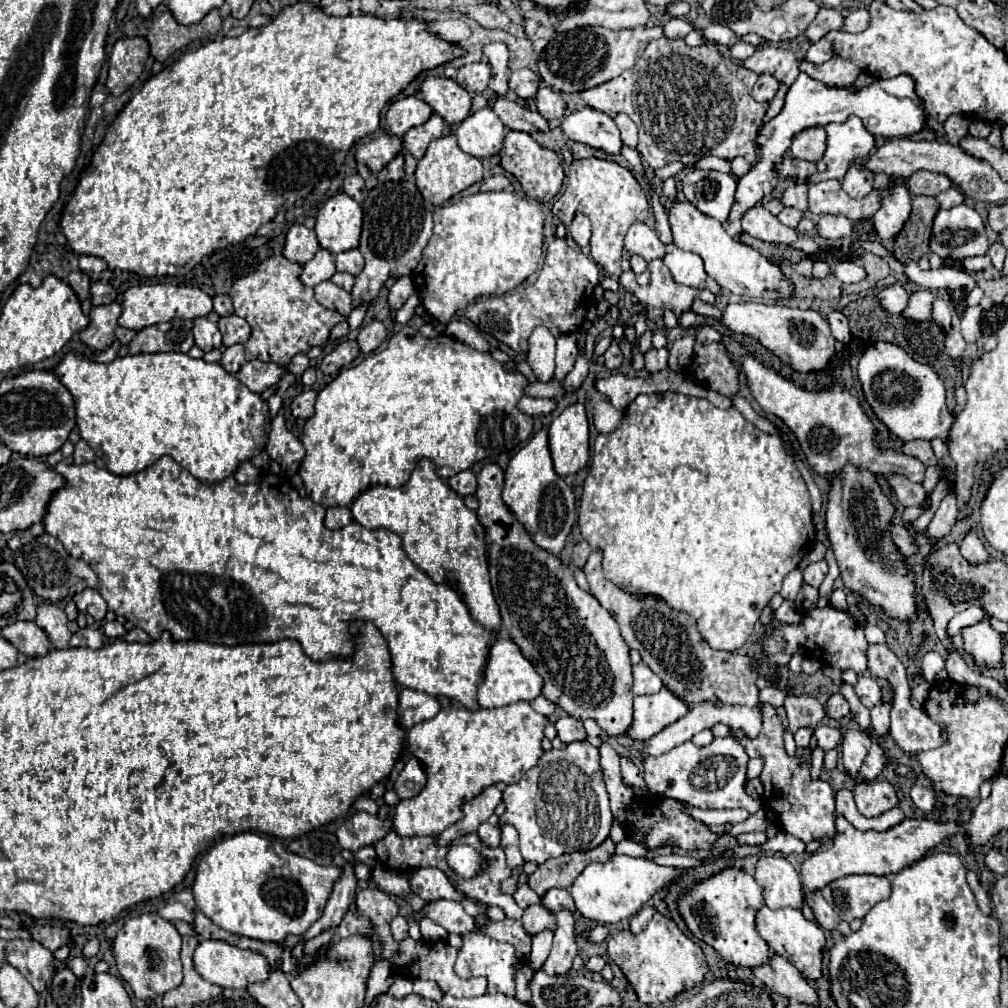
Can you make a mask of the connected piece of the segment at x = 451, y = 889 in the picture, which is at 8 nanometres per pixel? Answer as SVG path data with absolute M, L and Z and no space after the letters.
M437 867L416 869L412 873L409 883L413 893L423 897L425 901L435 901L435 899L455 899L455 901L461 901L463 899L463 893Z

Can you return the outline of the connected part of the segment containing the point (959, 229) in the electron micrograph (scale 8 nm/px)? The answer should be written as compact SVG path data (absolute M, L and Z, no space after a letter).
M959 205L953 209L941 209L935 215L931 251L939 257L965 259L989 253L989 239L981 215L969 207Z

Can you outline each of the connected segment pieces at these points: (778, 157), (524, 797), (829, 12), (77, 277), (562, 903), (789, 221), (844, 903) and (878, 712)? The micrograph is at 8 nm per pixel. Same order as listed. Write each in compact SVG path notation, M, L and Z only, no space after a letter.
M801 73L795 83L789 87L785 95L785 105L781 113L767 123L763 123L755 137L755 153L757 161L751 165L749 173L739 177L737 191L735 191L735 203L731 209L731 221L741 219L743 213L747 213L751 207L759 205L765 195L769 195L777 179L777 163L783 161L783 155L791 147L793 135L797 135L803 129L809 127L823 127L827 123L843 123L851 115L857 115L865 129L877 137L909 137L925 127L927 115L923 109L923 99L915 93L915 81L911 75L897 75L891 79L877 79L875 83L867 87L827 87L825 83L819 83L817 79L811 79L807 73Z
M581 741L569 743L561 751L551 751L541 773L527 771L519 783L503 791L505 813L499 825L513 825L519 833L519 849L525 861L541 865L551 857L599 847L613 823L609 797L599 765L599 749Z
M821 7L821 11L817 13L815 21L809 25L809 29L805 31L805 35L815 43L815 41L819 41L821 37L825 37L829 31L841 29L841 27L843 27L843 19L845 19L845 17L843 17L837 9Z
M73 271L73 273L69 273L67 279L69 279L69 285L75 289L77 297L79 297L81 301L85 301L85 299L89 297L89 287L91 287L89 275L83 273L83 271Z
M549 889L545 895L543 895L543 905L553 911L553 913L559 913L563 907L571 907L571 913L575 913L575 907L573 907L573 899L571 899L571 893L567 889Z
M785 207L777 217L779 217L779 221L781 221L783 225L787 225L787 227L797 227L799 219L803 217L803 213L797 211L797 209L793 209L793 207Z
M847 875L847 877L835 879L829 885L825 885L821 893L827 899L827 903L831 903L831 907L835 907L841 921L851 923L853 919L863 919L875 903L879 903L891 895L891 881L889 881L889 877L877 877L877 875Z
M893 702L881 703L870 711L871 723L875 727L877 735L885 735L890 729L890 711Z

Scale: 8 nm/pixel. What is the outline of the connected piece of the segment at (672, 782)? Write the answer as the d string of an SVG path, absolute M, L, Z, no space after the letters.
M715 737L707 747L695 747L691 741L673 747L671 751L645 759L645 783L661 797L673 797L681 803L699 809L733 809L741 807L757 813L761 803L745 793L747 753L735 737Z

